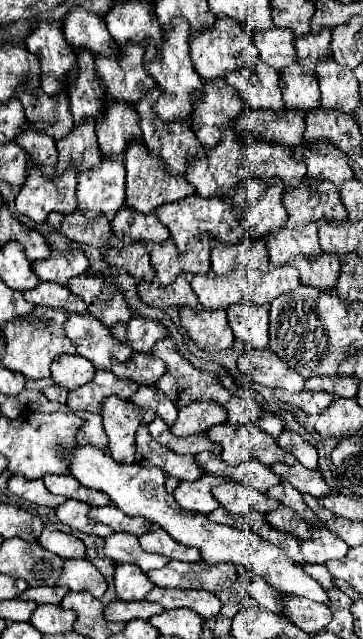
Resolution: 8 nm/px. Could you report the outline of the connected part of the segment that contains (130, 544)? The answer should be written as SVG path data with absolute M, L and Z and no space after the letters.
M113 533L105 539L105 555L115 563L133 563L145 573L151 569L161 569L169 563L169 557L147 553L141 549L139 539L131 533Z

